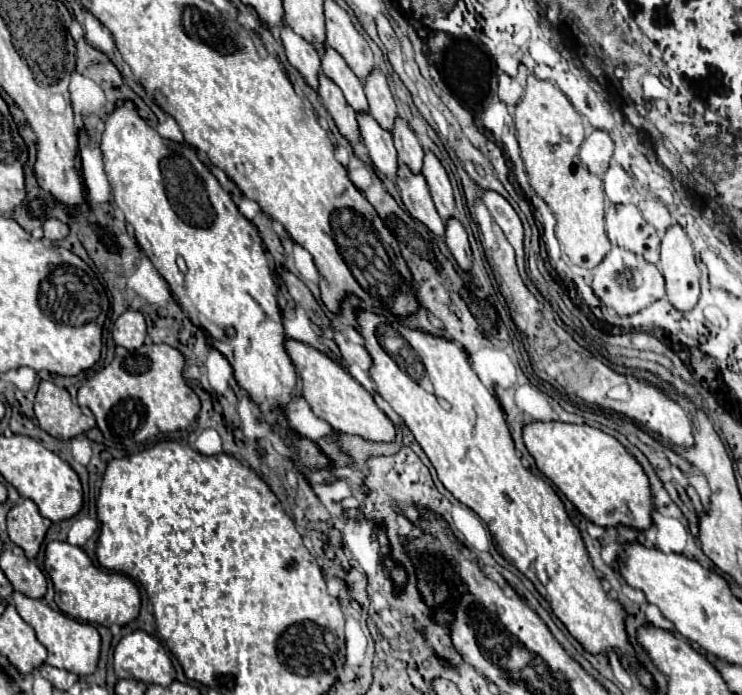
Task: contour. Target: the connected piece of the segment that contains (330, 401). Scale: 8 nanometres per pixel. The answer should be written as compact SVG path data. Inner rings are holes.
M286 339L284 347L302 381L300 397L306 399L306 403L310 405L316 417L324 419L340 433L354 433L370 441L394 441L396 429L390 423L390 419L378 409L372 395L344 367L334 363L330 357L326 357L318 349L306 343L300 343L296 339Z

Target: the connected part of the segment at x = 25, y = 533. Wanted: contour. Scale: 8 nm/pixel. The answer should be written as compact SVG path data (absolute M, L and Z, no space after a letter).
M22 499L22 503L14 505L8 511L6 521L8 521L10 541L22 547L28 559L34 559L48 531L48 525L40 515L38 507L30 499Z

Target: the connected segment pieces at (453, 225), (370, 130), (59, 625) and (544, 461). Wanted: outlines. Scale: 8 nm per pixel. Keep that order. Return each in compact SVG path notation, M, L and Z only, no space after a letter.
M452 217L452 219L446 221L444 241L446 241L454 261L458 263L458 267L468 273L472 269L472 249L470 249L470 243L468 243L468 235L466 235L466 231L464 231L464 227L458 219Z
M358 113L358 125L364 145L368 147L368 155L374 163L374 167L384 173L390 179L396 179L398 171L398 153L394 151L394 141L388 131L384 131L370 115Z
M14 591L12 599L14 599L16 611L20 613L20 617L36 631L38 641L46 647L46 651L48 651L46 665L66 669L74 675L92 675L94 673L94 669L98 665L98 657L100 657L100 635L90 623L80 623L60 611L50 609L46 603L38 601L38 599L30 599L18 591Z
M532 421L522 427L522 437L536 467L570 499L576 509L600 527L630 525L648 529L652 523L652 495L648 477L632 455L608 433L588 425L562 421Z

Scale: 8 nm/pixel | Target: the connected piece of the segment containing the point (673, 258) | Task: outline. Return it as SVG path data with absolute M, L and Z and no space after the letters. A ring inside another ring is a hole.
M678 223L672 225L662 239L660 267L666 279L668 301L678 311L692 311L700 297L700 269L696 265L692 243Z

